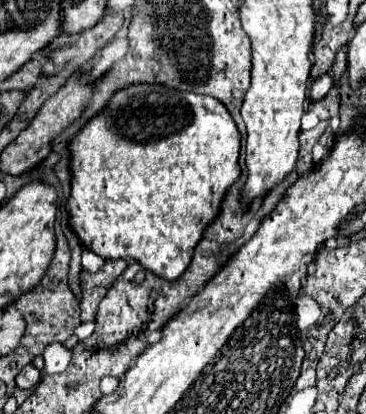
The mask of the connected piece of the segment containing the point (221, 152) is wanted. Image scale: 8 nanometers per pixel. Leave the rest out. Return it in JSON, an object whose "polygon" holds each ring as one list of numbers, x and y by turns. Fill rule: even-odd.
{"polygon":[[129,85,127,89,117,91,111,99,105,111,101,111,101,115,95,115,91,121,87,121,83,125,83,129,69,139,69,169,71,169,71,195,67,199,67,209,69,209,69,223,73,227,73,231,77,233,77,237,81,239,81,243,91,249,95,255,103,257,103,259,133,259,139,261,145,269,157,273,159,277,173,281,175,277,179,277,191,257,193,257,193,249,197,245,197,241,203,235,203,229,217,217,217,211,221,207,221,199,225,195,225,191,235,183,235,179,241,175,237,157,239,157,239,145,241,145,241,135,239,129,231,117,231,113,227,111,227,107,209,95,197,95,197,93,189,93,189,91,177,91,177,89,169,89,165,85]]}

